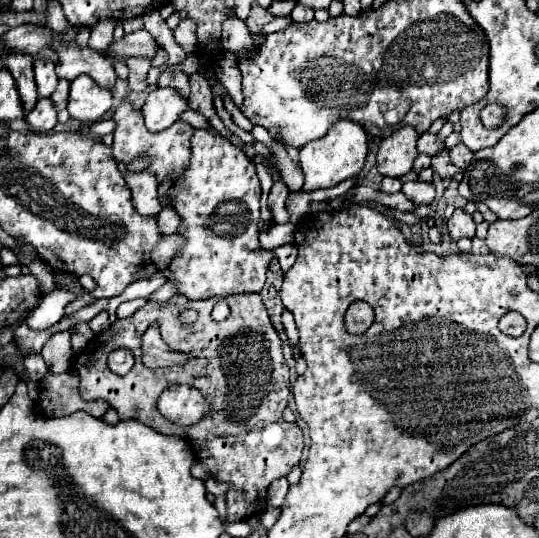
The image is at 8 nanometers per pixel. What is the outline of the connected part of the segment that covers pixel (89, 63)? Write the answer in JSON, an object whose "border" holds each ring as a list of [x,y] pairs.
{"border":[[[56,44],[54,50],[60,56],[60,64],[56,66],[58,78],[74,80],[80,74],[88,74],[102,88],[112,88],[114,66],[112,66],[112,62],[108,60],[106,54],[96,52],[92,48],[82,50],[76,44],[70,44],[68,48],[62,48],[60,44]]]}

